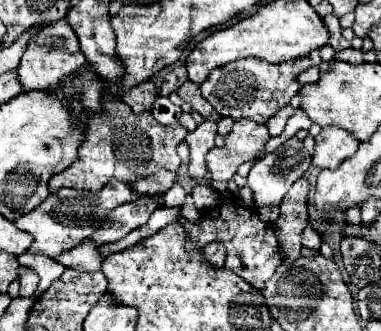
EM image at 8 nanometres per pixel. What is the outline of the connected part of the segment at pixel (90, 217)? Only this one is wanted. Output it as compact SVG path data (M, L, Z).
M110 181L102 191L90 193L90 191L74 191L74 189L60 189L58 193L48 195L42 205L32 209L30 213L18 217L16 227L30 233L34 237L32 247L28 253L42 253L48 257L56 257L64 251L70 251L78 247L82 241L90 239L94 229L102 225L102 221L110 215L110 211L126 201L134 201L138 195L132 191L128 183L122 181Z

